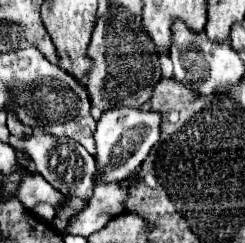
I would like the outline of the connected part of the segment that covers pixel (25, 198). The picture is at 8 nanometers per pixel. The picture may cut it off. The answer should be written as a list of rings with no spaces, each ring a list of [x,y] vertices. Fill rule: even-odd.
[[[38,172],[32,176],[32,180],[24,180],[24,188],[20,188],[20,202],[26,208],[32,208],[36,200],[44,200],[46,204],[54,204],[58,208],[60,204],[60,192],[56,192]]]

